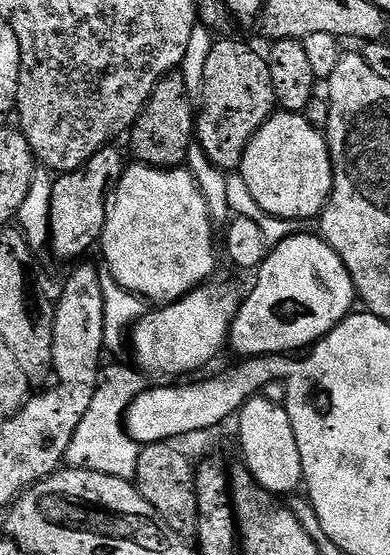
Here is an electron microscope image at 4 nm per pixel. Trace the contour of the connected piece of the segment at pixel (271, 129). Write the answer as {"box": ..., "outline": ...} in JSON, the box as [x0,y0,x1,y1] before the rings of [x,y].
{"box":[237,111,333,220],"outline":[[[276,111],[257,130],[237,169],[255,204],[279,220],[311,220],[322,213],[333,190],[333,162],[326,135],[297,112]]]}

